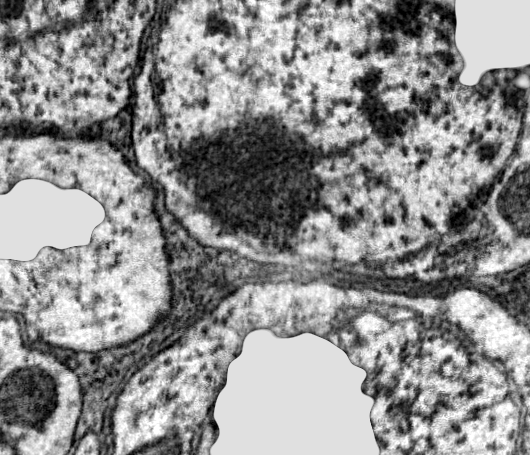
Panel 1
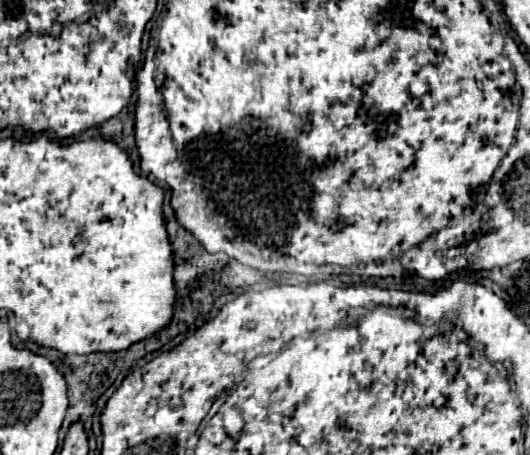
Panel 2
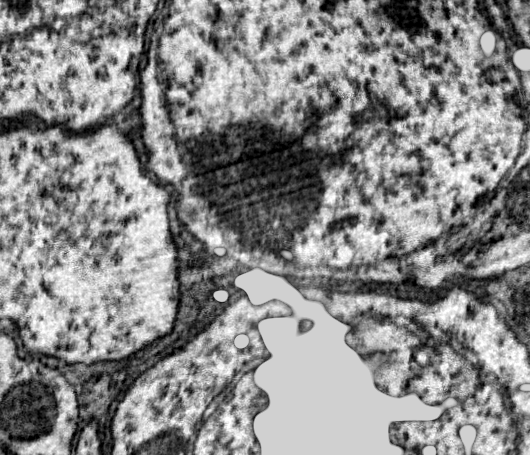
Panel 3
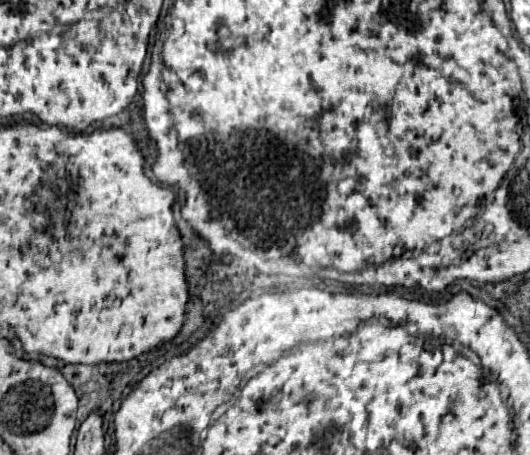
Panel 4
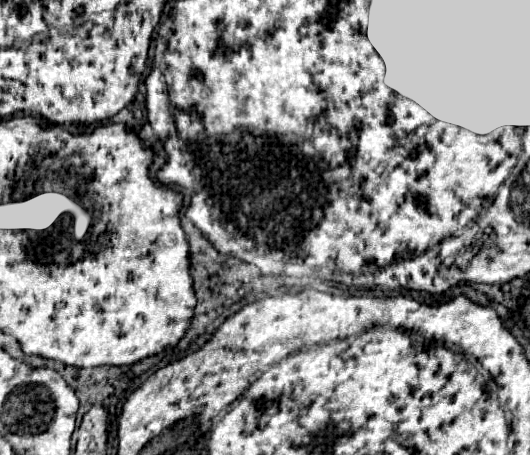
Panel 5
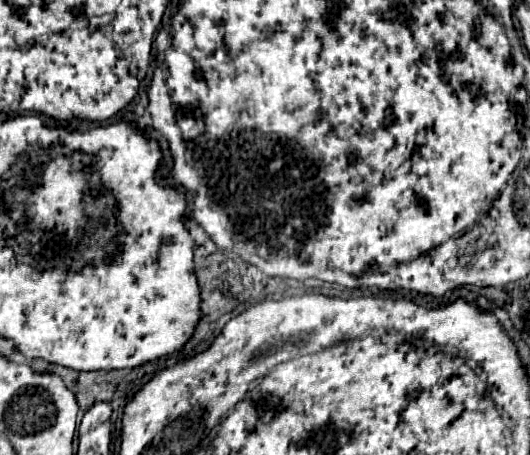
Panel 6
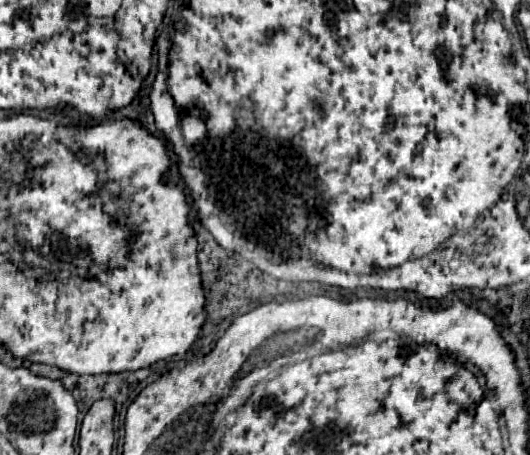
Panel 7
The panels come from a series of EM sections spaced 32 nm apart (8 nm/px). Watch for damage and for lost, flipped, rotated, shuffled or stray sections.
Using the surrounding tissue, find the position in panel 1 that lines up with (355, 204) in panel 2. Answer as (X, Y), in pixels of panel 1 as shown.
(366, 198)

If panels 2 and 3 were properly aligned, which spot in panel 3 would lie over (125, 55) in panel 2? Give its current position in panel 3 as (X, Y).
(127, 50)

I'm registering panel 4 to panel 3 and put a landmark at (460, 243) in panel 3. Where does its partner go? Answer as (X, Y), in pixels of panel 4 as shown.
(463, 244)

